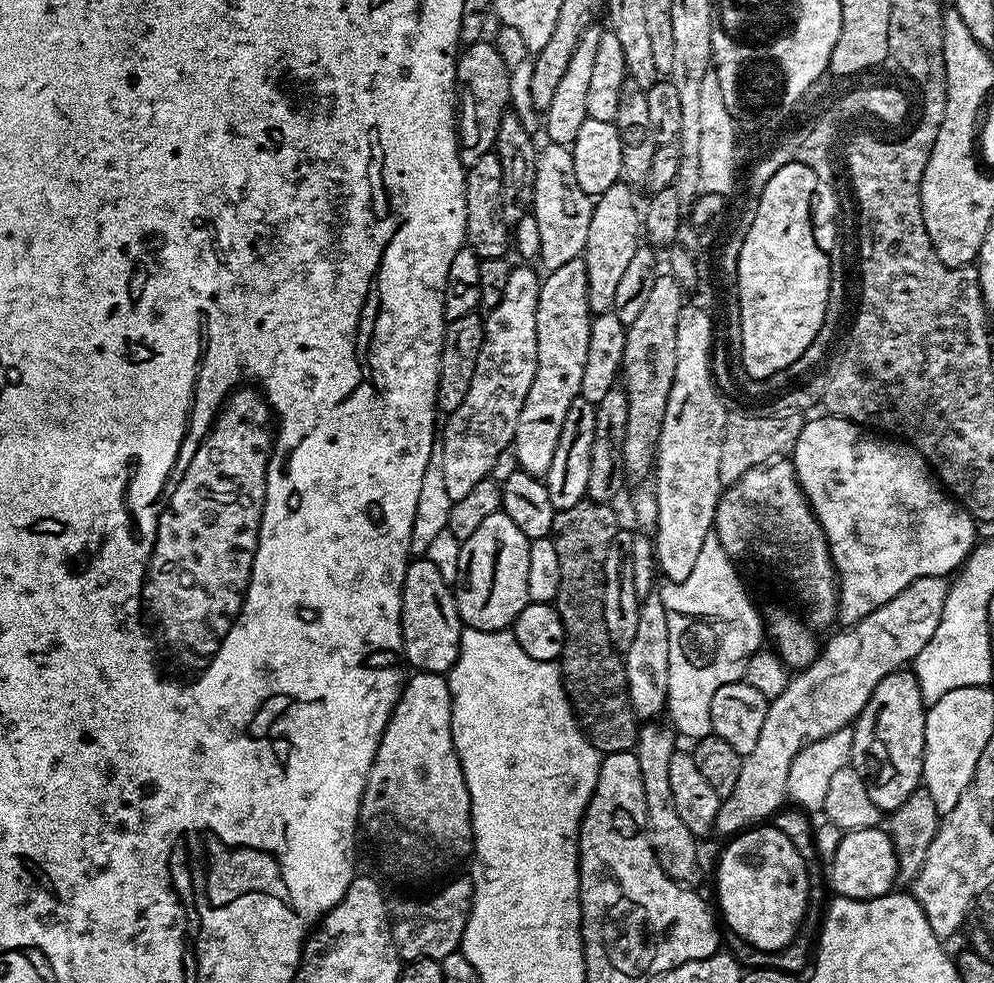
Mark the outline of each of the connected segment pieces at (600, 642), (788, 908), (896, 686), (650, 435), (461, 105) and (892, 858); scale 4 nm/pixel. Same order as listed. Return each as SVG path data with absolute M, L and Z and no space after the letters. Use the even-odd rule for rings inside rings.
M587 498L574 506L559 509L552 523L552 541L554 550L558 550L558 594L554 601L557 614L562 618L564 626L564 649L559 658L560 676L564 679L564 689L572 710L576 713L576 721L584 732L584 737L602 754L609 752L630 752L636 747L638 717L632 708L628 693L628 679L624 669L624 657L610 642L610 630L606 630L606 614L604 613L604 567L606 566L606 550L610 550L610 542L614 542L618 525L616 512L612 504L599 504Z
M753 826L729 839L727 841L728 844L724 848L724 853L721 854L720 856L720 865L717 866L716 868L716 896L718 899L720 899L720 912L719 915L722 917L724 915L724 920L726 923L728 923L727 927L731 929L731 931L737 932L739 936L742 938L746 938L746 942L750 942L754 946L758 946L758 950L778 950L779 948L785 948L786 945L792 943L793 940L797 939L798 933L796 932L800 928L800 923L803 922L804 920L804 915L807 914L808 912L808 904L810 905L810 889L808 887L808 875L806 874L806 866L802 862L802 854L798 854L798 850L794 850L794 846L790 843L790 838L786 838L786 834L782 834L782 830L778 830L775 826Z
M901 670L886 674L886 678L874 686L870 702L866 702L854 721L851 767L856 768L866 782L870 802L874 802L881 813L890 814L898 810L898 806L902 806L902 802L906 802L906 798L910 798L910 794L921 787L924 774L925 711L926 705L915 671Z
M671 274L657 275L654 286L638 318L627 325L626 350L622 369L622 387L626 394L626 442L620 448L624 455L624 471L640 480L654 468L658 438L662 434L662 418L666 418L666 398L674 382L674 362L678 360L678 322L686 307L685 289Z
M484 38L467 45L456 57L456 87L460 164L467 170L482 158L482 154L495 149L498 122L512 96L512 80L508 77L508 64L503 54Z
M877 826L866 830L844 832L841 837L836 844L836 853L832 856L832 868L830 864L831 891L835 895L855 900L878 898L893 891L898 880L896 855L894 854L894 842L887 831Z

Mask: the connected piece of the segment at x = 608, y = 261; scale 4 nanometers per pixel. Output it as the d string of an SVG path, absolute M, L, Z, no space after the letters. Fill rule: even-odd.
M617 182L592 205L590 231L586 233L582 259L586 262L588 308L593 316L612 311L626 265L634 258L634 250L642 244L642 212L639 207L636 209L636 196L631 191L635 192L627 183Z

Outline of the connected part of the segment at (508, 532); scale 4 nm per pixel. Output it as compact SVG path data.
M503 510L490 514L470 538L462 541L458 570L454 579L454 595L461 625L474 630L502 632L511 629L512 623L529 604L526 578L530 571L532 541L518 526L514 526Z

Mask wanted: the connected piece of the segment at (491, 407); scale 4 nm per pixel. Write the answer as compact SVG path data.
M532 266L513 267L510 279L506 282L506 290L502 294L502 302L498 306L487 309L484 316L484 341L482 350L478 350L478 362L474 366L474 378L470 381L470 391L462 401L458 410L447 413L442 424L442 435L439 444L442 446L442 475L446 477L446 494L450 498L466 498L478 482L489 479L492 468L502 450L510 447L516 436L518 414L522 414L522 406L526 402L526 394L530 394L530 382L534 382L534 370L538 362L538 334L536 333L536 315L538 314L538 294L540 293L541 273L536 273Z

